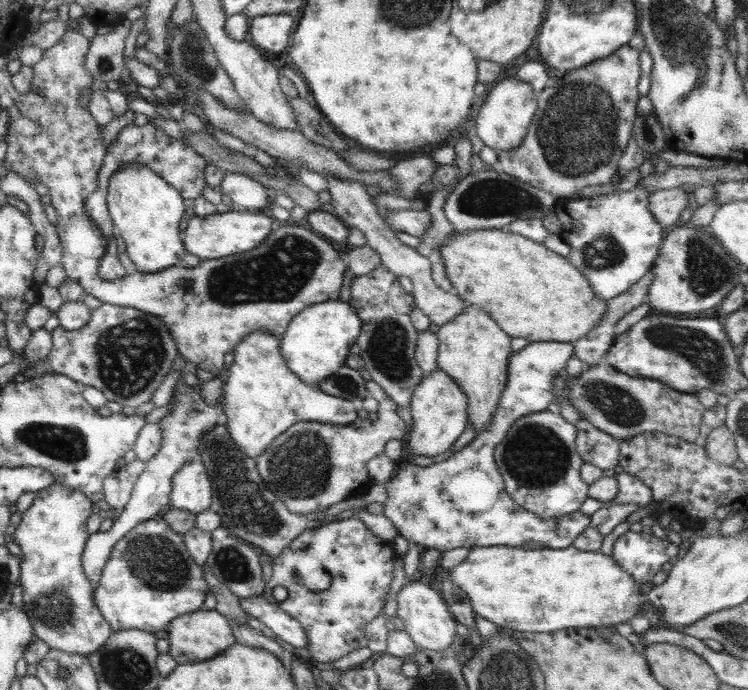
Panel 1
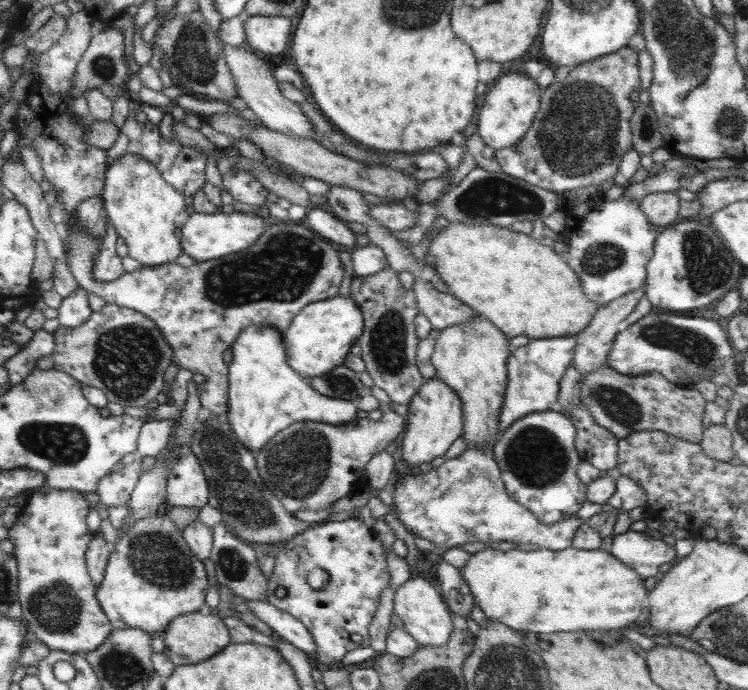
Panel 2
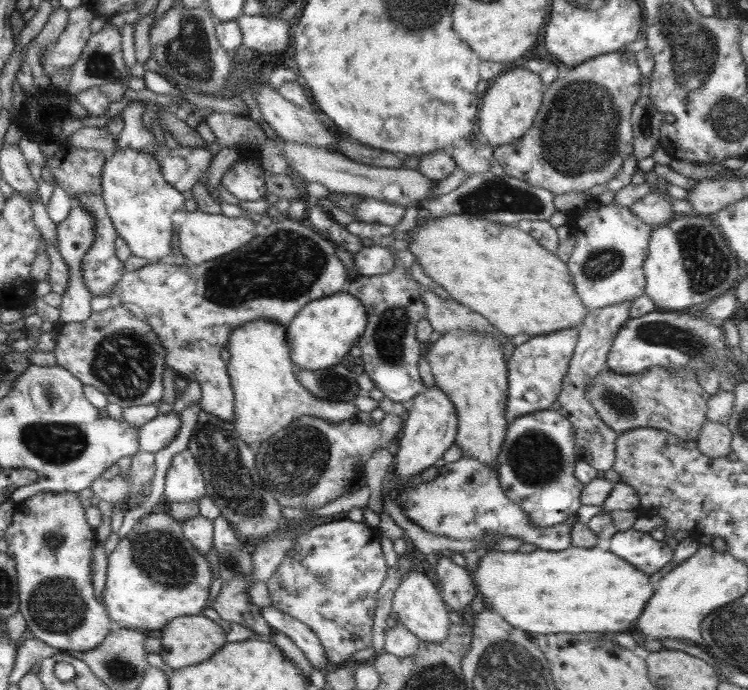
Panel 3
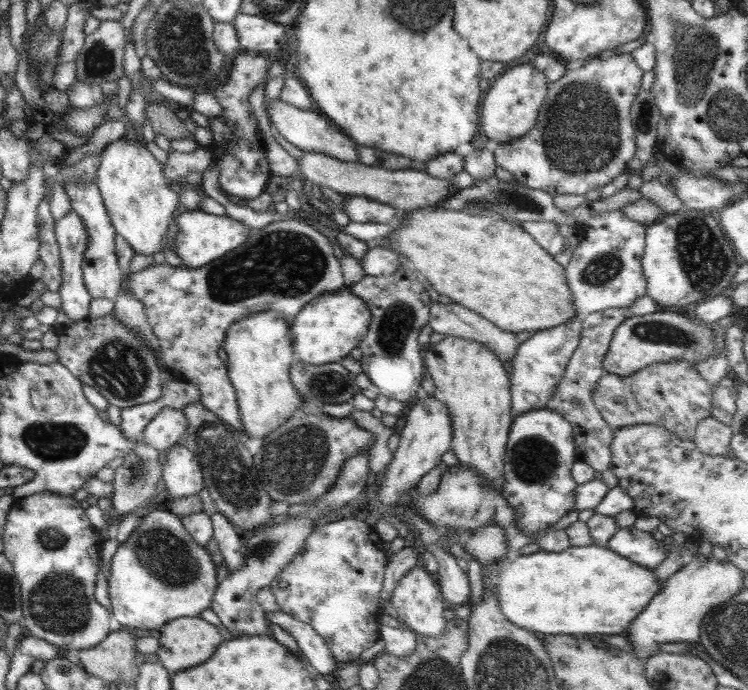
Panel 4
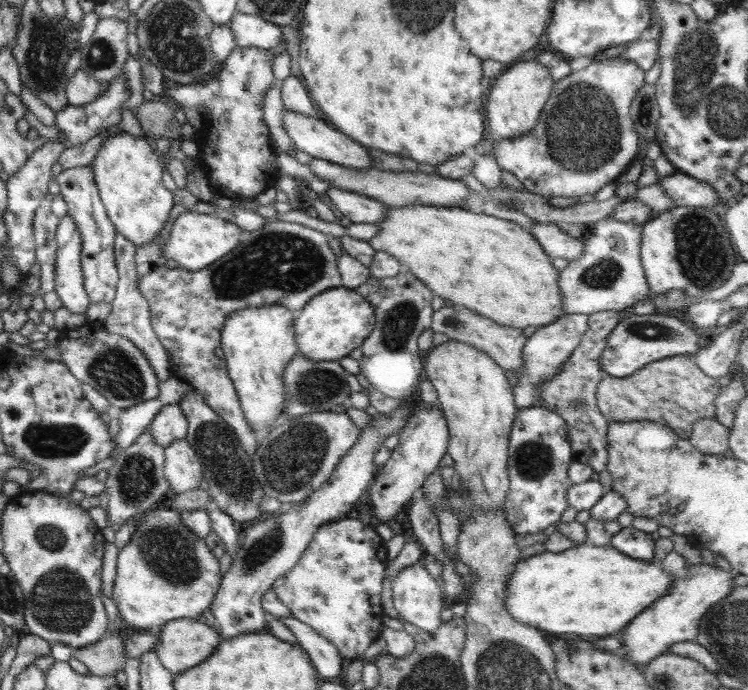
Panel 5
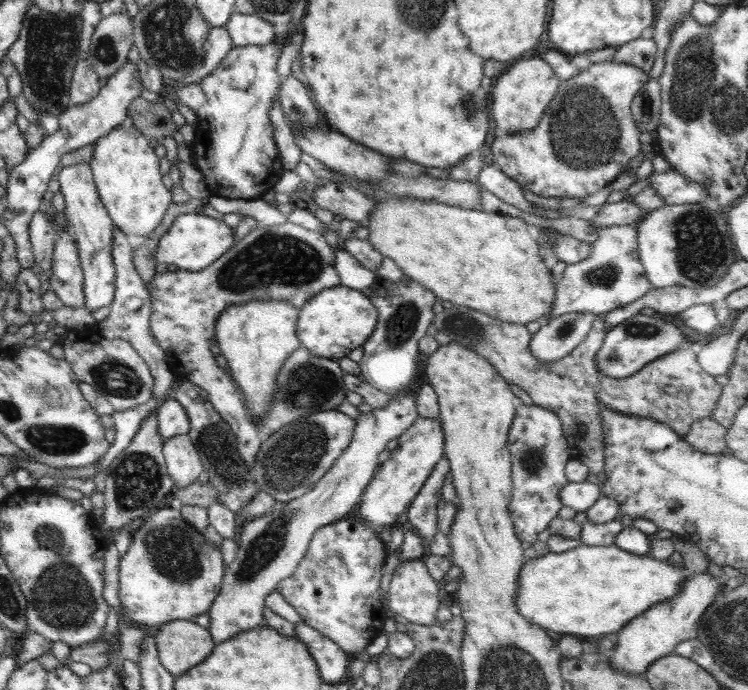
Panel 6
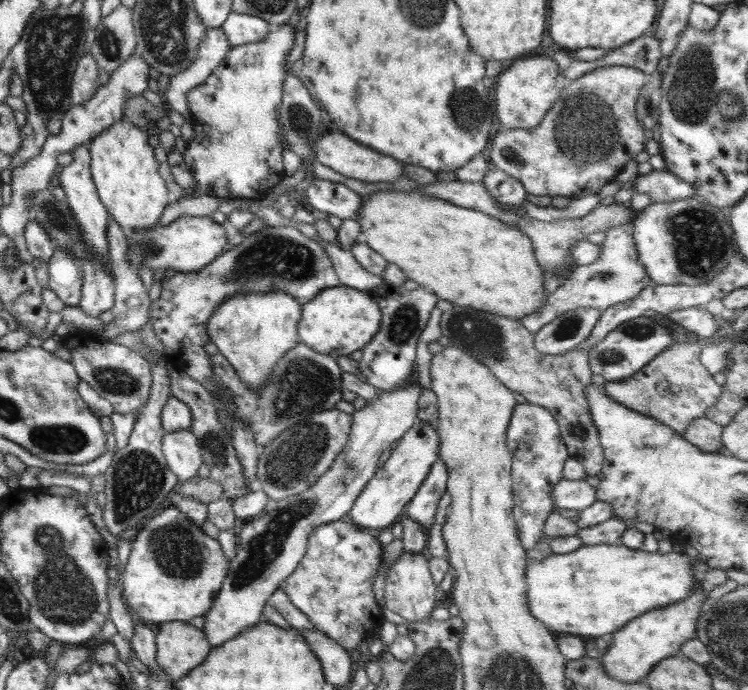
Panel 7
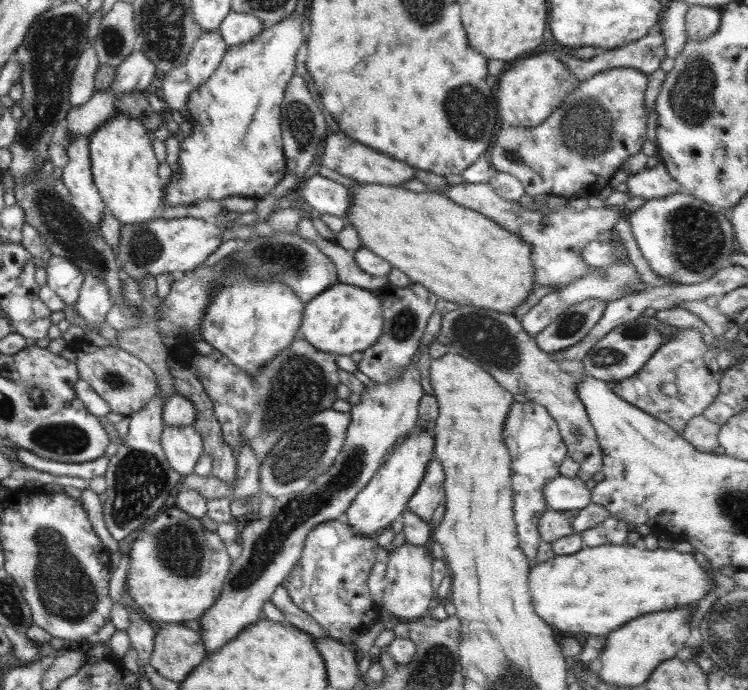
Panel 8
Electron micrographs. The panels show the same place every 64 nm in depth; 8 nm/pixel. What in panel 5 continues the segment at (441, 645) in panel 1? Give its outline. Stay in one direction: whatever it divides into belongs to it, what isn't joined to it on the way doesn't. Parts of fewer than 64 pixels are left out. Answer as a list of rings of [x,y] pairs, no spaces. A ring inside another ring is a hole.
[[[419,562],[402,568],[395,579],[391,580],[391,585],[394,608],[399,616],[407,620],[408,627],[416,625],[426,632],[434,633],[444,622],[440,618],[440,612],[446,607],[442,597],[442,585]]]

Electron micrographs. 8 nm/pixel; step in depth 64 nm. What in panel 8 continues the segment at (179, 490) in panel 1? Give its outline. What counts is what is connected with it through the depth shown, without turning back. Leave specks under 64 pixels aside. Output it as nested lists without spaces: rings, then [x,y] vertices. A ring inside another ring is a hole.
[[[165,424],[161,435],[161,446],[167,461],[177,473],[182,476],[194,473],[194,466],[196,466],[198,458],[203,453],[203,446],[200,434],[194,430],[192,425],[178,428],[177,426]]]

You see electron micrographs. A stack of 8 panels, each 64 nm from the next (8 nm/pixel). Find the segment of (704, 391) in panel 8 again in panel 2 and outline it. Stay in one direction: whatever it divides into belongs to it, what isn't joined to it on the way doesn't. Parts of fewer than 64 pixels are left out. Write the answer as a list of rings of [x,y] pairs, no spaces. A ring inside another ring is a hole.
[[[607,365],[581,378],[576,387],[575,397],[582,406],[586,406],[588,414],[596,423],[616,438],[626,438],[642,430],[660,430],[665,434],[680,438],[688,442],[700,443],[702,438],[702,422],[707,402],[702,398],[695,386],[680,386],[672,384],[658,373],[632,376],[616,372]]]

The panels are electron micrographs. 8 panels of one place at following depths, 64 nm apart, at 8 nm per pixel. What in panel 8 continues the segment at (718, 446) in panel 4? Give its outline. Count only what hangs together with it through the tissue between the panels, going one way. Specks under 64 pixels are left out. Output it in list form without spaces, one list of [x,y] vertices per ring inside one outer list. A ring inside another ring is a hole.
[[[703,415],[696,416],[686,424],[682,438],[690,442],[698,451],[713,453],[720,446],[718,436],[721,425],[710,422]]]

